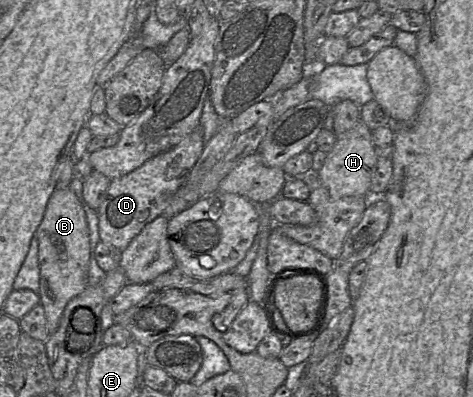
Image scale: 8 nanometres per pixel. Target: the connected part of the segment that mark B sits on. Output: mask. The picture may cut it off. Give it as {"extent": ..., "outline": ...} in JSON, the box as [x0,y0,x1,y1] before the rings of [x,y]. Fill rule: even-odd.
{"extent":[36,187,90,334],"outline":[[[70,187],[54,189],[51,194],[36,236],[40,270],[40,304],[44,308],[46,329],[52,334],[58,328],[66,304],[88,285],[90,241],[86,214]]]}

